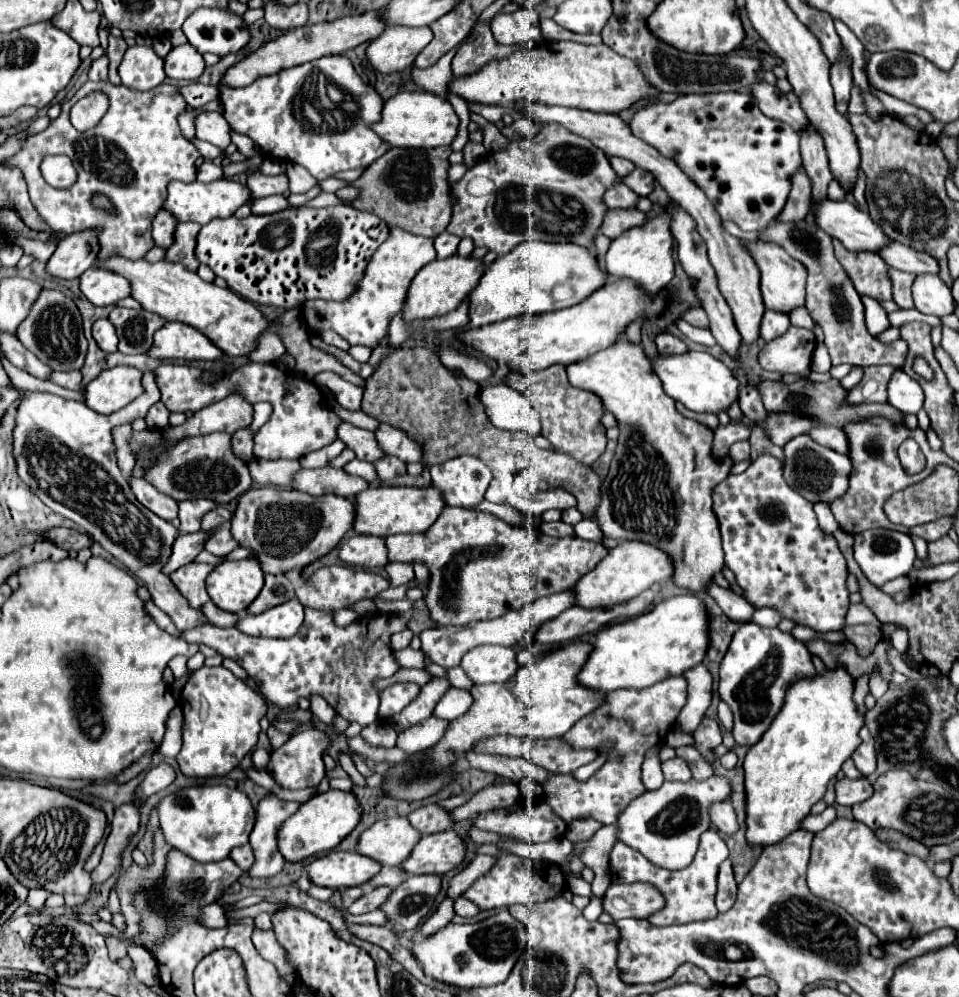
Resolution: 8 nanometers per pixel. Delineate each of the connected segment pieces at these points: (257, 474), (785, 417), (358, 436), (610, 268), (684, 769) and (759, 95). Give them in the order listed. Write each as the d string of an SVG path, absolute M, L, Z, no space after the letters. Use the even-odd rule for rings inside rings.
M254 457L250 463L250 473L254 483L258 485L272 485L272 487L288 487L288 481L292 481L292 473L300 469L298 461L288 461L288 459L258 459Z
M770 413L766 421L756 423L760 429L766 429L770 435L770 441L776 445L786 445L792 437L800 433L808 433L816 425L812 417L802 417L796 413Z
M340 423L336 433L338 433L338 439L344 441L346 447L356 453L356 459L376 461L384 455L384 453L380 453L380 447L376 445L376 439L372 437L372 431L354 427L350 423Z
M664 209L660 215L646 219L642 227L632 227L624 231L610 243L606 253L606 271L614 277L630 277L646 289L646 293L656 293L664 289L674 277L674 235L670 229L674 209Z
M680 757L664 761L662 771L664 771L666 781L690 781L692 779L692 773L690 773L686 761L680 759Z
M764 79L756 81L750 85L750 93L752 97L758 101L760 111L766 117L772 119L780 119L788 125L792 125L792 129L800 131L804 129L804 125L808 125L808 119L798 103L798 97L790 91L790 93L782 93L776 85L766 83Z

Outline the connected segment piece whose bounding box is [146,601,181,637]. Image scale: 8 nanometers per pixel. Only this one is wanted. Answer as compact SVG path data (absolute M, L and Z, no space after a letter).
M146 601L146 607L148 607L150 615L154 617L154 621L158 623L160 629L164 629L166 633L170 633L172 637L180 637L181 632L172 625L172 621L170 621L170 619L168 619L168 617L166 617L166 615L164 615L164 613L162 613L162 611L152 603L152 601Z

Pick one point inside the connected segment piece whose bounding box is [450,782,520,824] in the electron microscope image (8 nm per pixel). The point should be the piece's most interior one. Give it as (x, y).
(499, 795)

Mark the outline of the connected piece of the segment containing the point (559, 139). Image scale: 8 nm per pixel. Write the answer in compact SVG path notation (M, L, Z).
M542 125L538 135L534 139L520 139L520 141L512 141L508 145L506 151L498 151L498 153L492 153L488 155L484 161L480 161L476 167L468 169L466 175L454 185L454 193L458 197L458 203L454 205L454 213L452 213L452 221L448 225L448 233L452 235L458 235L458 237L470 237L474 241L474 247L486 247L490 251L496 251L498 255L506 255L510 253L516 245L520 245L522 241L528 241L528 239L538 239L538 241L552 241L552 243L576 243L576 245L582 245L582 247L592 247L592 241L594 241L594 235L600 233L600 225L602 225L602 217L606 213L606 205L604 205L604 189L608 189L608 185L614 185L616 183L616 173L614 169L610 167L610 161L608 157L596 149L588 139L584 137L574 137L572 133L568 133L566 129L560 129L560 125Z

